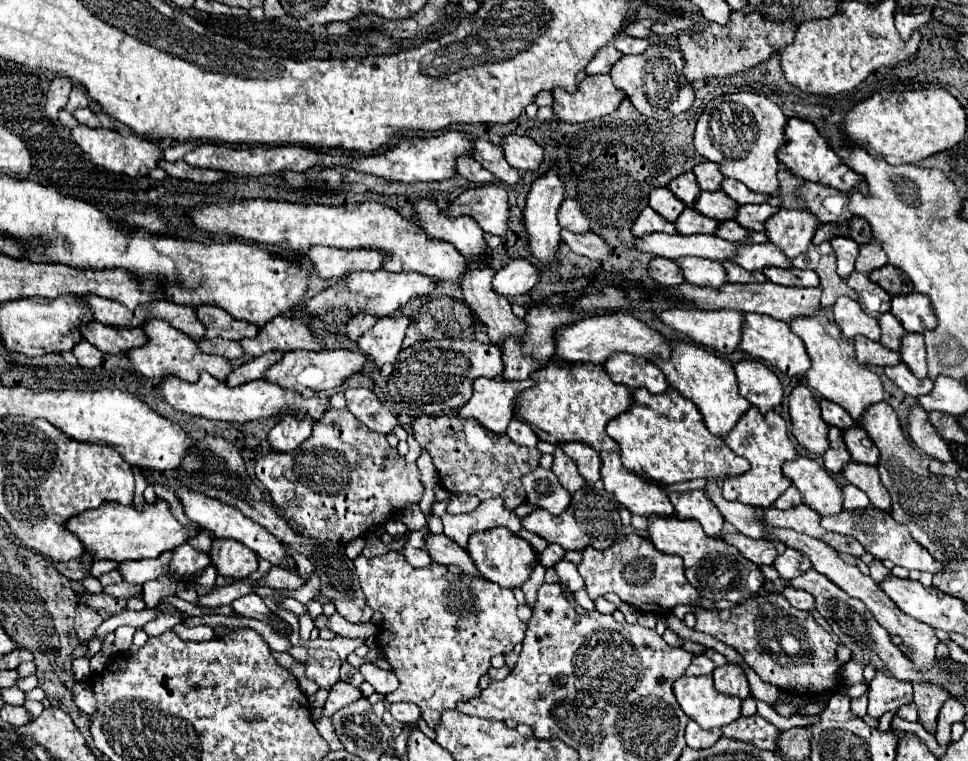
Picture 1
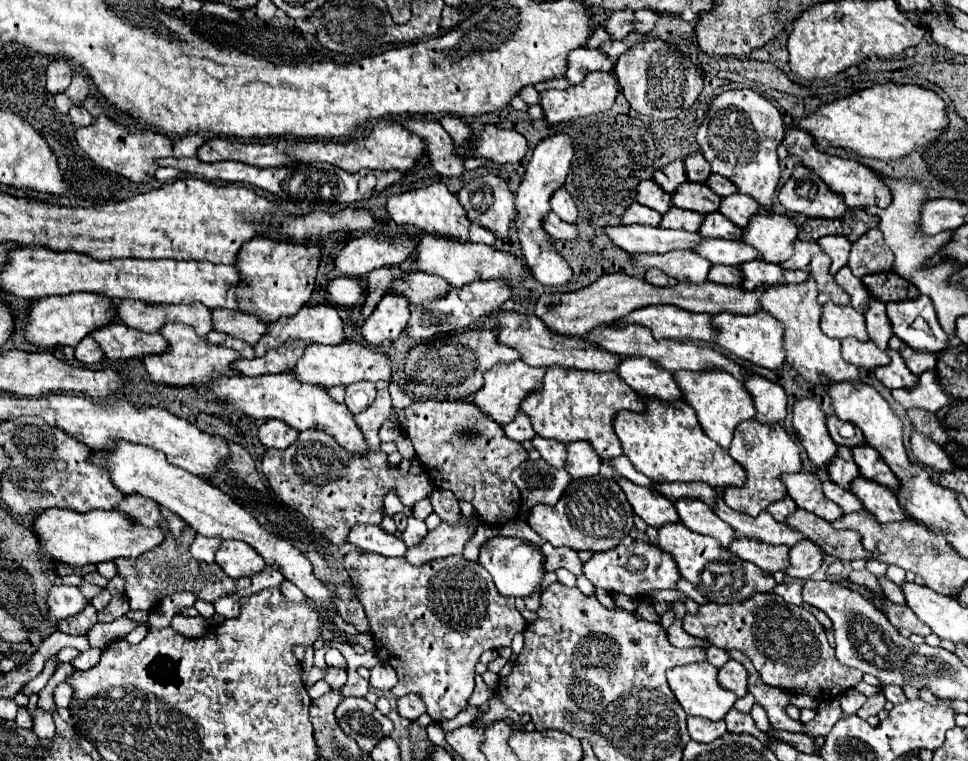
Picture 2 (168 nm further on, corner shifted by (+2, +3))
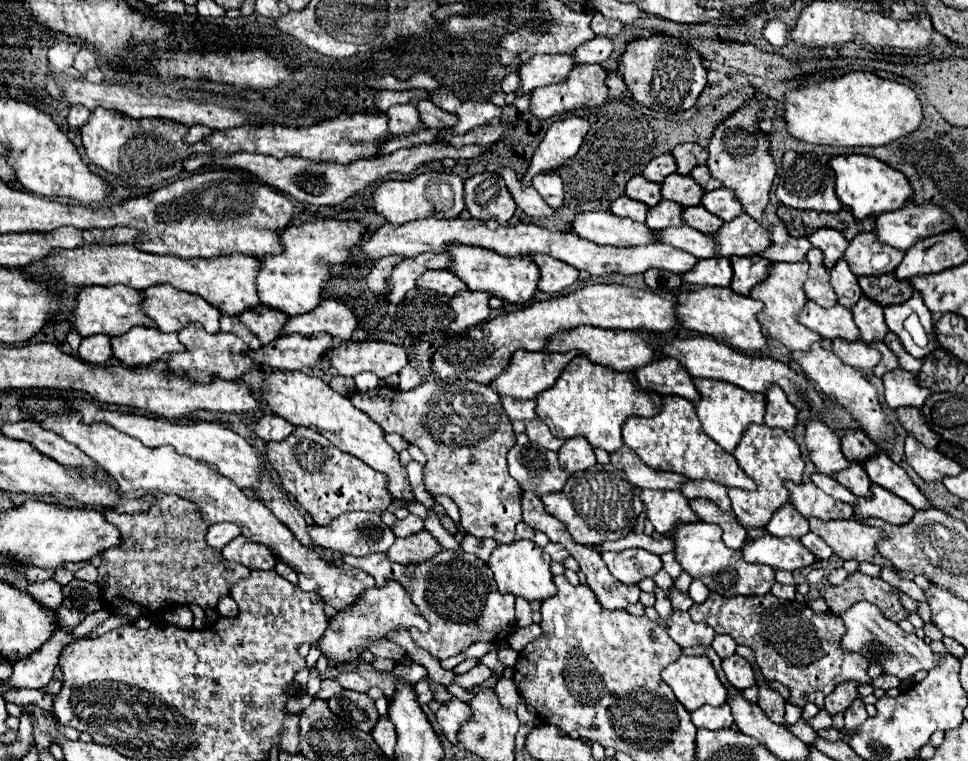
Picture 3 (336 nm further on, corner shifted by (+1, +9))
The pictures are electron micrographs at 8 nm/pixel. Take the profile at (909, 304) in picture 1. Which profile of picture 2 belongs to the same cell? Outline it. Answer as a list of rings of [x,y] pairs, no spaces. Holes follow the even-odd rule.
[[[918,296],[904,302],[888,302],[886,310],[894,334],[908,346],[922,352],[944,350],[946,334],[938,324],[932,300],[928,296]]]

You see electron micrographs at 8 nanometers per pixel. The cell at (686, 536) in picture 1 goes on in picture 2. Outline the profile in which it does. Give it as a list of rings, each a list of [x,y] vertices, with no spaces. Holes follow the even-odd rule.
[[[668,524],[658,530],[658,546],[672,554],[674,560],[678,562],[678,570],[682,578],[686,578],[708,602],[718,602],[718,604],[730,604],[730,602],[742,602],[744,598],[750,598],[752,594],[758,592],[772,592],[776,586],[776,580],[760,570],[752,562],[744,562],[742,558],[736,558],[732,550],[724,550],[718,540],[712,536],[702,536],[692,530],[688,530],[684,524]]]

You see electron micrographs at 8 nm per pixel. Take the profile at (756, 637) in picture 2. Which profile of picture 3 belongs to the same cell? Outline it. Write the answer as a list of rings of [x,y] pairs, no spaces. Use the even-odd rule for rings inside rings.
[[[711,592],[703,604],[689,608],[689,616],[693,622],[709,624],[717,634],[729,634],[737,644],[749,646],[755,652],[761,674],[789,688],[789,704],[803,708],[807,702],[813,702],[823,708],[825,696],[831,694],[837,684],[847,680],[859,680],[861,684],[871,682],[867,674],[869,660],[841,648],[845,624],[831,612],[817,614],[807,604],[777,600],[773,594],[725,598]]]

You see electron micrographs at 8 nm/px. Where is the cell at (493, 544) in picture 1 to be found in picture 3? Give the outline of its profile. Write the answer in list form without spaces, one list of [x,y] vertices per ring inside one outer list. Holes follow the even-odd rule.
[[[519,540],[519,542],[513,542],[509,546],[499,544],[493,550],[491,560],[489,560],[489,568],[495,574],[495,582],[497,582],[499,592],[501,594],[521,596],[527,602],[533,602],[533,600],[543,602],[549,596],[557,594],[557,588],[553,584],[553,574],[549,570],[549,564],[551,564],[549,554],[543,548],[539,548],[537,544],[529,542],[529,540]]]

